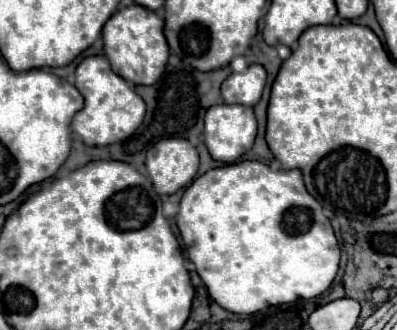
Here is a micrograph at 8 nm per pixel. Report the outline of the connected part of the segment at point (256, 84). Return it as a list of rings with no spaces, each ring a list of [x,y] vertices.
[[[250,65],[242,73],[232,73],[222,83],[222,99],[224,99],[224,103],[256,105],[260,101],[264,83],[266,83],[264,67],[262,65]]]

